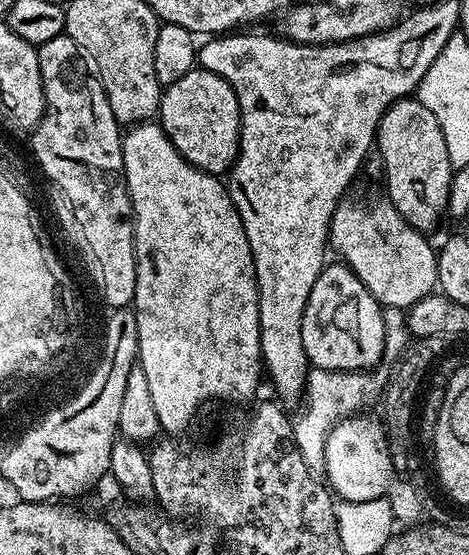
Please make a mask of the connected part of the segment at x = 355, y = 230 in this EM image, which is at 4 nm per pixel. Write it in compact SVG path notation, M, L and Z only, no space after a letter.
M351 197L341 199L334 209L328 242L331 250L337 251L339 258L347 263L348 268L370 289L370 293L379 301L381 308L412 307L427 295L437 290L435 246L428 244L429 236L414 229L394 209L387 198L360 199L355 203Z

